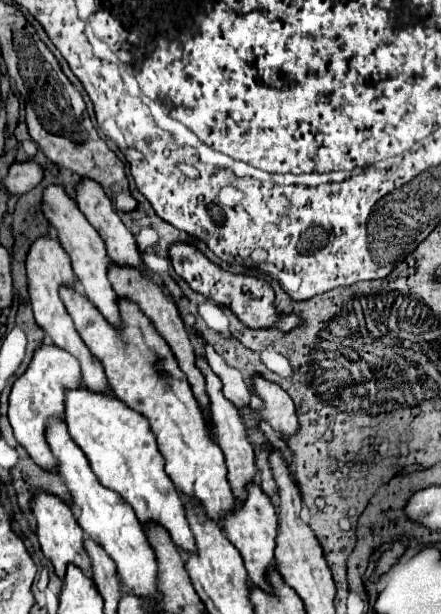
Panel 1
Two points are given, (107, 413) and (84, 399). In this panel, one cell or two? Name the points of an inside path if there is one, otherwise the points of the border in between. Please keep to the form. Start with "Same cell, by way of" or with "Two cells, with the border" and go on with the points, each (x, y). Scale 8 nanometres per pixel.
Same cell, by way of (94, 410)

